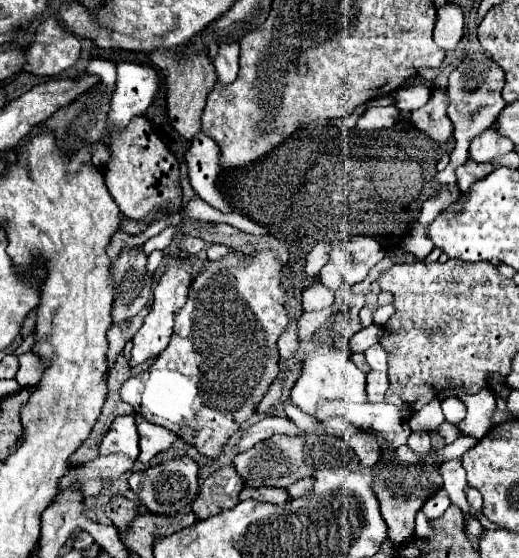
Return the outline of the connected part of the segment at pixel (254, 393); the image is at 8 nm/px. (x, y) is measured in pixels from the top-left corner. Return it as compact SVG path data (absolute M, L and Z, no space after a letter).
M262 250L244 258L228 254L220 260L206 260L204 270L192 280L188 302L176 316L174 334L166 350L144 372L142 380L138 376L122 386L122 398L136 414L172 430L210 462L218 460L224 444L254 414L268 386L278 376L276 342L292 322L284 306L288 292L282 288L282 268L274 250Z

